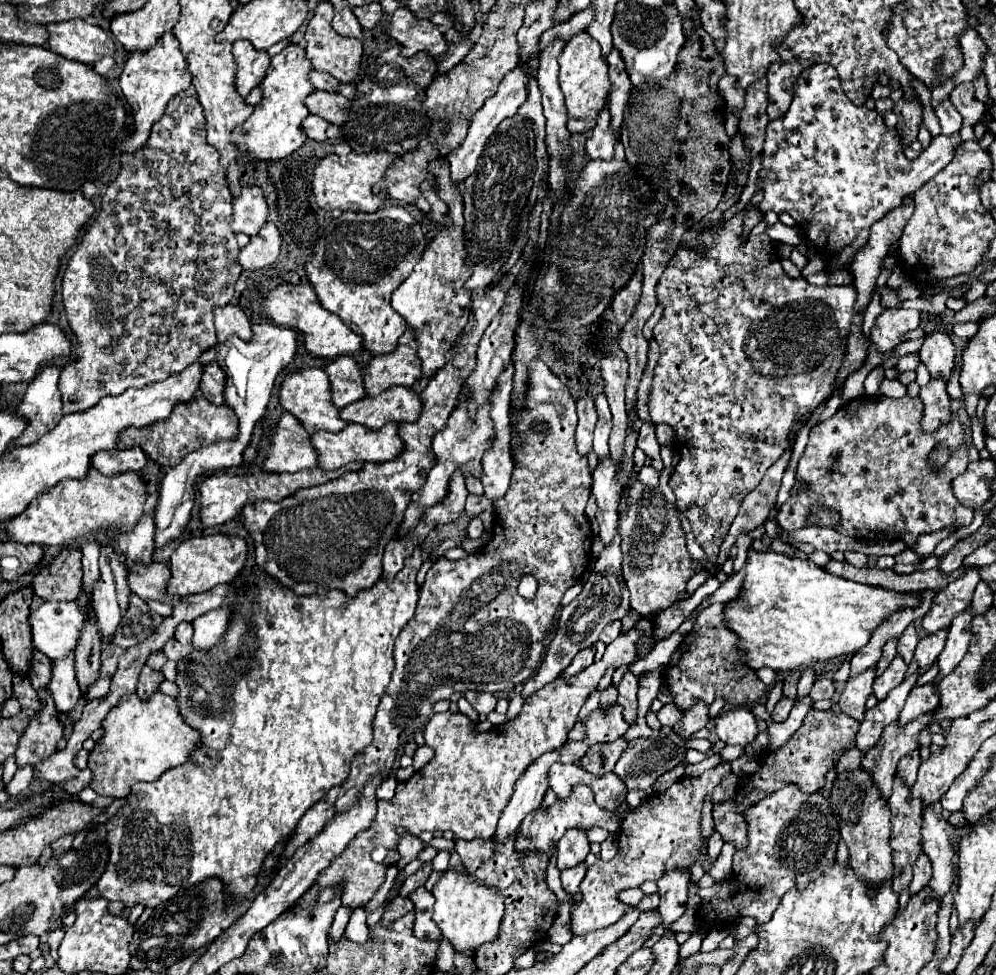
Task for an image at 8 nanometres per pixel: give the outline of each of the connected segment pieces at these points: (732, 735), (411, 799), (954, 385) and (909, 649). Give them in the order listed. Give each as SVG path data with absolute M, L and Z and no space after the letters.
M731 709L715 719L715 733L727 745L747 747L759 735L755 717L749 709Z
M635 629L627 635L619 635L607 645L601 661L595 661L585 671L569 679L555 679L553 683L545 685L525 701L517 719L511 719L487 733L475 733L477 723L461 713L435 713L423 731L427 745L435 749L435 757L409 781L401 781L391 801L377 801L377 815L371 827L353 837L349 847L319 875L317 883L295 907L309 909L309 897L317 901L317 895L323 887L337 887L341 903L349 911L367 905L377 889L385 883L385 873L389 869L387 863L375 863L371 859L371 851L379 845L395 851L401 839L397 827L403 827L413 837L419 837L423 831L451 829L457 839L491 839L493 831L497 829L497 819L513 795L513 783L517 783L533 759L539 759L543 753L565 745L567 735L579 717L579 709L591 691L597 689L605 671L609 667L617 669L619 665L633 663L637 659L637 641L639 631Z
M955 365L955 371L953 371L953 375L951 375L951 383L949 383L947 391L949 391L951 399L963 401L963 391L961 391L961 385L959 385L959 365Z
M909 625L903 635L899 637L899 643L897 643L897 655L901 655L901 659L905 659L905 663L911 663L913 659L913 651L915 651L915 645L919 643L919 637L917 637L917 631L915 631L915 625Z

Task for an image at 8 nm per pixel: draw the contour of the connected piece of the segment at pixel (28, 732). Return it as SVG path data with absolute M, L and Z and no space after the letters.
M39 691L39 697L43 701L43 709L39 717L31 719L29 727L25 729L19 749L15 753L17 757L17 767L31 765L35 767L37 763L45 761L47 755L57 753L57 743L63 737L63 725L57 721L57 709L53 705L51 695L45 691Z

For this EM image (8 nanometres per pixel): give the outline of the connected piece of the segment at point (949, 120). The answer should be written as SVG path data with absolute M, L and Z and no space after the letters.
M949 101L941 103L941 105L935 109L935 115L937 115L939 121L941 121L941 133L947 135L947 133L953 133L953 131L959 131L959 129L961 129L963 119L961 119L959 111L957 111Z

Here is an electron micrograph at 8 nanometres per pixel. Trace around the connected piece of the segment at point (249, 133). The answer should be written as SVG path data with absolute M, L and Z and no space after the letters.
M291 43L279 55L271 57L271 67L263 79L263 101L255 105L255 111L245 125L233 133L233 143L247 149L251 159L277 161L291 155L307 141L305 131L301 131L301 123L309 115L305 99L315 91L313 83L309 83L309 71L313 71L313 65L305 59L305 49L301 45Z

